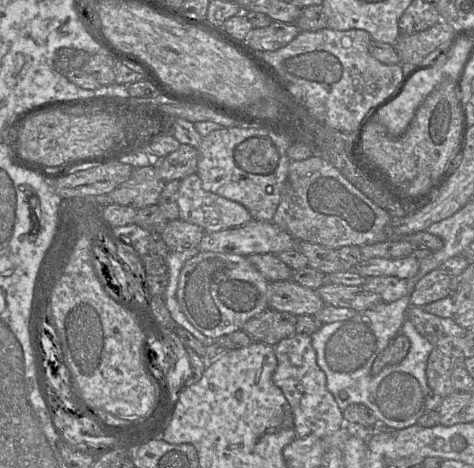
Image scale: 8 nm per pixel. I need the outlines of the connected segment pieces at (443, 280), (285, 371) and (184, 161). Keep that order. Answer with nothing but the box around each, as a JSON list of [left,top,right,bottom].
[[410,268,451,306],[273,334,344,438],[154,144,198,182]]

